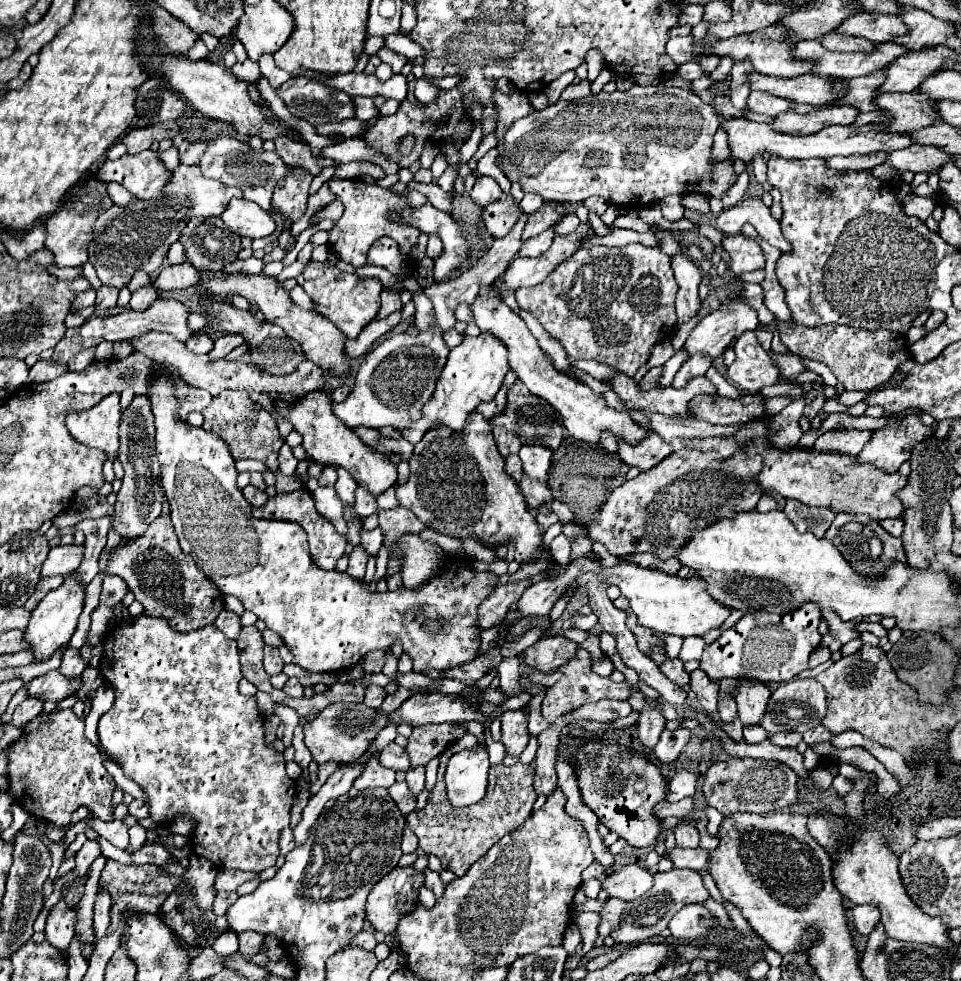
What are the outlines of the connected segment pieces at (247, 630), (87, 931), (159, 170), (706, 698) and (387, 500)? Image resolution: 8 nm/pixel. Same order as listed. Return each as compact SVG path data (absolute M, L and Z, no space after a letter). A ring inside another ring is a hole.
M254 625L242 627L242 633L236 639L236 643L238 643L238 653L240 653L242 675L252 685L256 685L260 691L270 693L275 703L282 702L286 698L286 694L282 689L274 689L270 685L270 677L266 675L266 671L262 667L262 649L264 649L262 633Z
M98 857L90 867L90 879L84 887L84 895L80 903L76 905L76 935L80 939L80 945L94 945L94 927L92 927L92 907L96 899L96 889L100 881L100 873L104 869L106 861L104 857Z
M142 151L138 155L122 155L116 161L104 161L94 177L98 181L114 181L126 187L136 199L156 199L170 179L170 171L160 161L156 151Z
M698 669L690 675L690 687L696 693L696 699L702 705L702 709L708 711L710 715L714 715L718 711L718 689L720 689L720 685L716 681L710 681L710 677L702 669Z
M390 487L384 493L380 494L377 498L378 510L392 509L399 506L396 499L395 487Z

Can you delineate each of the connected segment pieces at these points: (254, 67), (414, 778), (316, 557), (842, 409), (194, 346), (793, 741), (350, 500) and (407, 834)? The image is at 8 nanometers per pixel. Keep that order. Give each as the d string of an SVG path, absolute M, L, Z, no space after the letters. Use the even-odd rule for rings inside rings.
M246 59L244 63L236 63L236 65L232 67L232 73L234 73L236 77L248 81L248 83L258 83L258 81L262 79L262 73L260 73L260 69L258 69L258 63L254 63L254 61L250 61L250 59Z
M416 767L416 769L406 771L406 783L416 797L424 789L424 767Z
M298 489L298 491L292 491L292 493L276 494L272 499L266 501L266 505L262 507L254 507L252 509L252 515L258 517L258 519L282 519L282 521L296 521L306 533L308 533L308 543L310 543L310 555L312 555L312 561L322 567L322 569L334 569L338 559L344 555L344 549L346 549L346 539L344 535L340 535L334 525L324 519L316 507L314 507L314 499L312 495L308 493L308 489Z
M837 393L825 401L823 410L828 415L830 415L831 413L835 413L835 412L844 413L847 415L849 414L848 407L841 405L838 402L838 394Z
M196 335L196 337L190 337L186 341L186 347L192 351L192 353L210 353L210 347L214 347L214 341L208 337L208 335Z
M794 731L776 733L776 735L770 735L770 741L774 741L774 745L778 745L778 747L796 747L802 741L802 735L794 733Z
M338 467L338 480L335 485L335 490L338 499L342 501L342 507L350 507L350 504L354 505L355 502L355 491L356 491L356 481L352 479L352 475L344 469Z
M406 825L404 835L402 835L402 851L404 853L414 853L418 849L418 837L414 835L414 831Z

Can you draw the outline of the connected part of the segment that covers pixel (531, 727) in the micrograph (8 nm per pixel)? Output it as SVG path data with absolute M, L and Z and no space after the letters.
M545 691L534 696L530 702L530 718L528 719L528 732L531 736L538 736L544 729L550 727L546 719L541 716L541 702L546 693Z

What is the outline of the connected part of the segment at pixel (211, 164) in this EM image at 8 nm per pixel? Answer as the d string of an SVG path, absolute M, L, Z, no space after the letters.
M216 135L216 137L212 137L208 141L208 147L206 147L204 155L200 157L198 165L200 165L200 171L202 171L204 177L210 177L210 179L216 179L224 185L242 189L244 199L258 203L262 209L270 209L274 185L290 171L290 167L282 161L282 157L278 153L250 149L248 145L244 145L234 135Z

